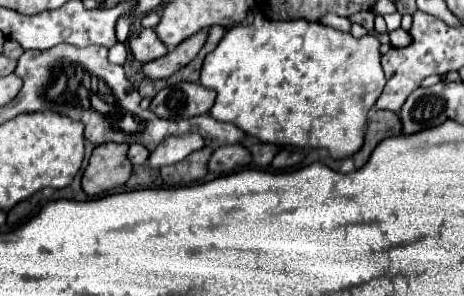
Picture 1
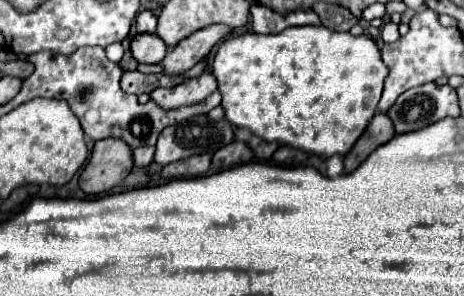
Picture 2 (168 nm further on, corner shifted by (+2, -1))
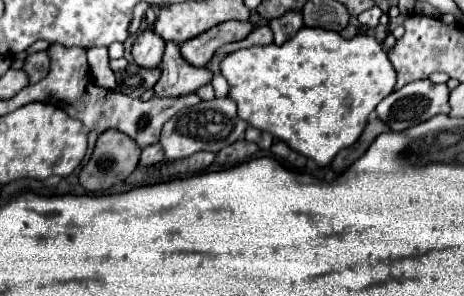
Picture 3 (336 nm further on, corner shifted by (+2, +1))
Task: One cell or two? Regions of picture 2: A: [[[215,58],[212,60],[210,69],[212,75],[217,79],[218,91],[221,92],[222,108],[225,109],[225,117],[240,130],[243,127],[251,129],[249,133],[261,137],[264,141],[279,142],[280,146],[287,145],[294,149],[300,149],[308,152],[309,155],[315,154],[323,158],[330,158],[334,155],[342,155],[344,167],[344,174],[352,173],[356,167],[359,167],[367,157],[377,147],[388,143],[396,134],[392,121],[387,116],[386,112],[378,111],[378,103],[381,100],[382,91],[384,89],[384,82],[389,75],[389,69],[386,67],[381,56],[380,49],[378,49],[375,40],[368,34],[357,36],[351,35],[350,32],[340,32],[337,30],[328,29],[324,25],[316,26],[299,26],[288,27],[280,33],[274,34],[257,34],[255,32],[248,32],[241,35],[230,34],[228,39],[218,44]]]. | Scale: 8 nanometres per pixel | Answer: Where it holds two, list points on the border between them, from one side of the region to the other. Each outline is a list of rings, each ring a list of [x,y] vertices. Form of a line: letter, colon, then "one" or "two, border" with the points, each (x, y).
A: two, border (377, 110), (352, 147), (343, 155)

